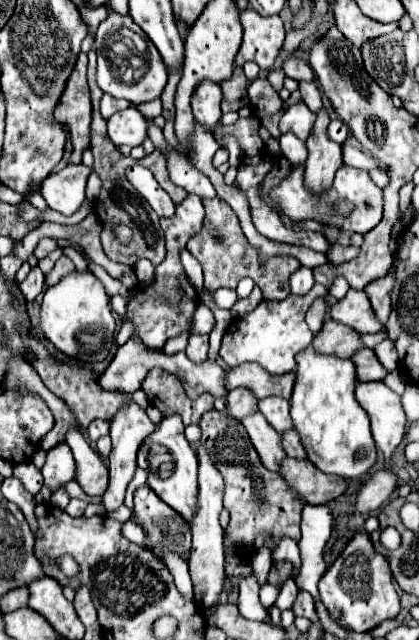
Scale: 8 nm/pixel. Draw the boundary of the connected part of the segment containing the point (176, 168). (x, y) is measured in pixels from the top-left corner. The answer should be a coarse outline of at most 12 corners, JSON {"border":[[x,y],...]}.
{"border":[[168,151],[168,171],[176,185],[212,199],[208,177],[188,165],[188,157]]}

